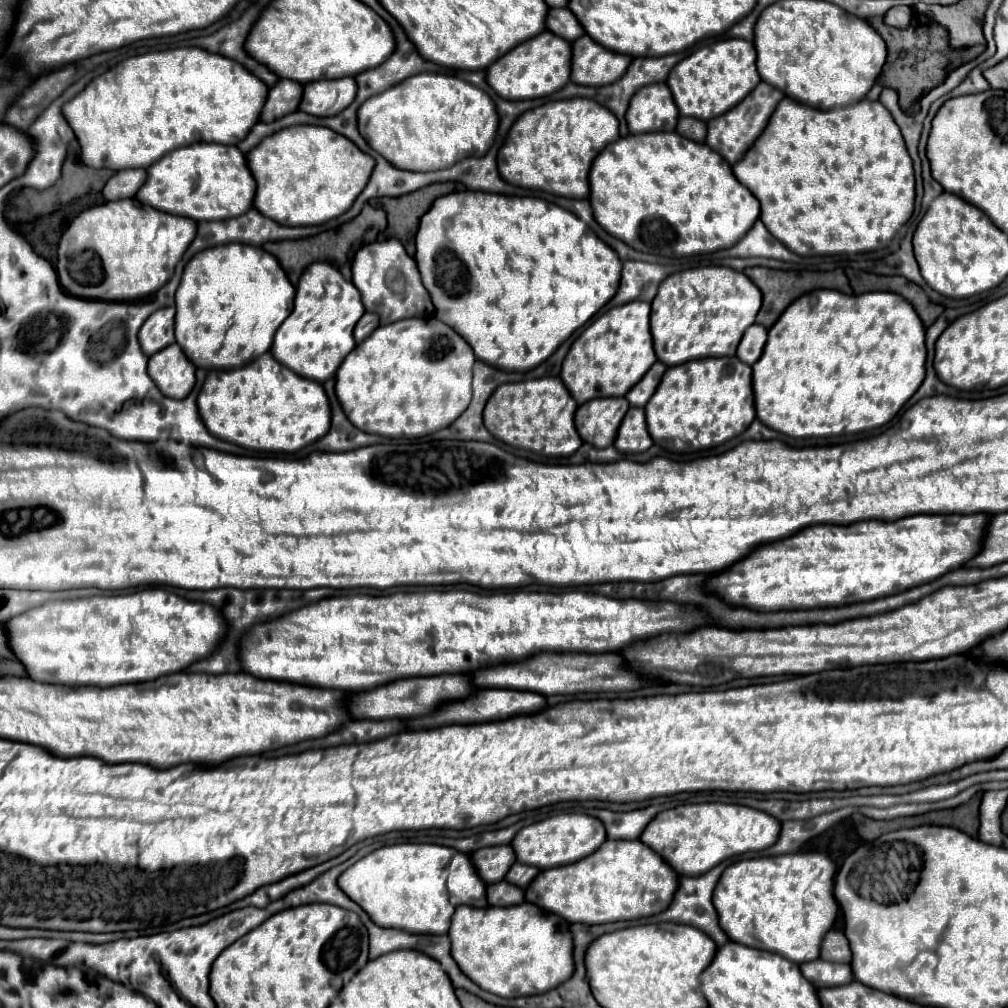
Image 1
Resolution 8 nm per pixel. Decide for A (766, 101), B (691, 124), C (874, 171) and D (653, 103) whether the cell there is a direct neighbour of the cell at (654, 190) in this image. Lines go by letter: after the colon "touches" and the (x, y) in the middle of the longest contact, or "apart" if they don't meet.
A: touches (718, 153)
B: touches (688, 138)
C: touches (748, 189)
D: touches (653, 131)

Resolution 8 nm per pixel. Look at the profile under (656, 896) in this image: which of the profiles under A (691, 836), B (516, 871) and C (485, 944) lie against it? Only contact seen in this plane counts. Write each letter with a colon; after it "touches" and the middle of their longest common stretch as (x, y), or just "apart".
A: touches (661, 856)
B: touches (532, 880)
C: touches (548, 911)

